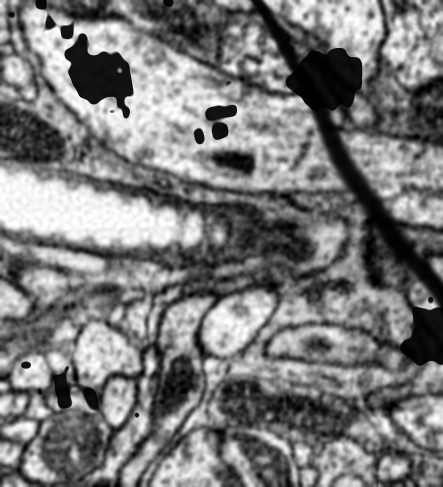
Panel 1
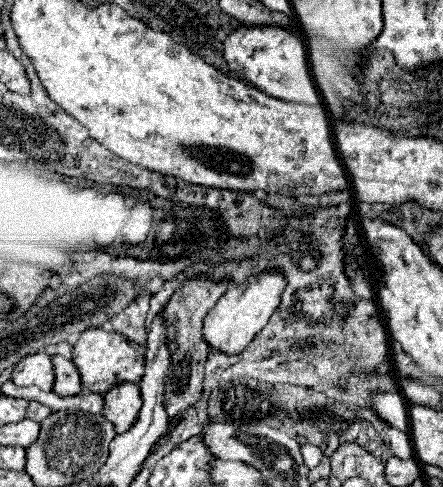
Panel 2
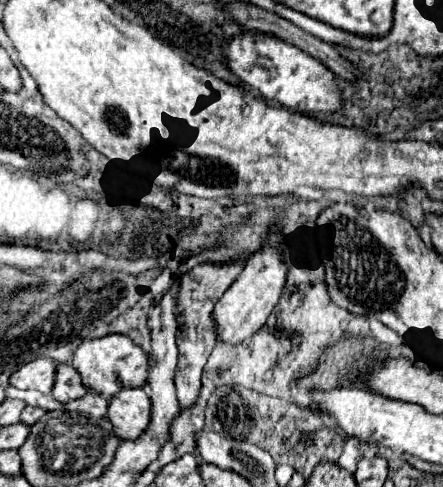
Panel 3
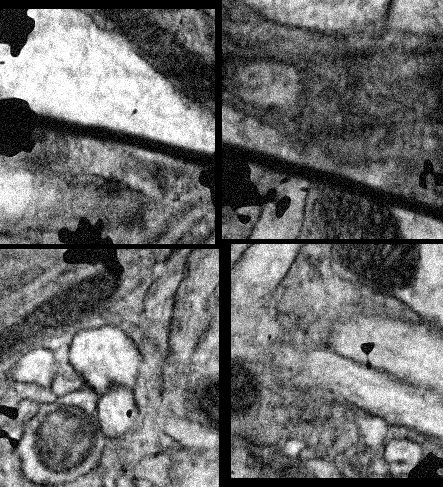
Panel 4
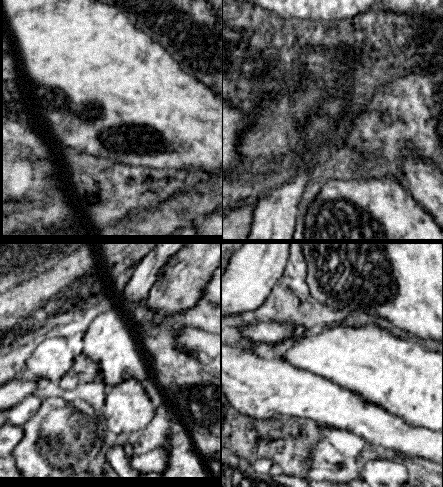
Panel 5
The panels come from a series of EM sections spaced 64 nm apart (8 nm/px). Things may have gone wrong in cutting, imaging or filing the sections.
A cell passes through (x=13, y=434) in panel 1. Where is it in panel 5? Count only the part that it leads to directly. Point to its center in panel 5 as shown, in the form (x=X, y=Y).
(x=4, y=441)

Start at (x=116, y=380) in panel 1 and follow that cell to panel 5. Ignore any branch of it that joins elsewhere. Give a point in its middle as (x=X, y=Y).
(x=127, y=407)

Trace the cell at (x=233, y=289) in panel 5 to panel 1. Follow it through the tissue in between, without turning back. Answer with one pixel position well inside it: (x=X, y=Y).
(x=230, y=325)

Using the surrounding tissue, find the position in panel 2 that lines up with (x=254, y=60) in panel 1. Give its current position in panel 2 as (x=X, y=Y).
(x=253, y=63)

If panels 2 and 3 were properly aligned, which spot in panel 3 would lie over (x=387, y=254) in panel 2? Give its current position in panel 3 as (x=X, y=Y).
(x=400, y=259)

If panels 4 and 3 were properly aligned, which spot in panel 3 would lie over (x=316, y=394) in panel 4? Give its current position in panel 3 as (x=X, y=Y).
(x=300, y=422)

